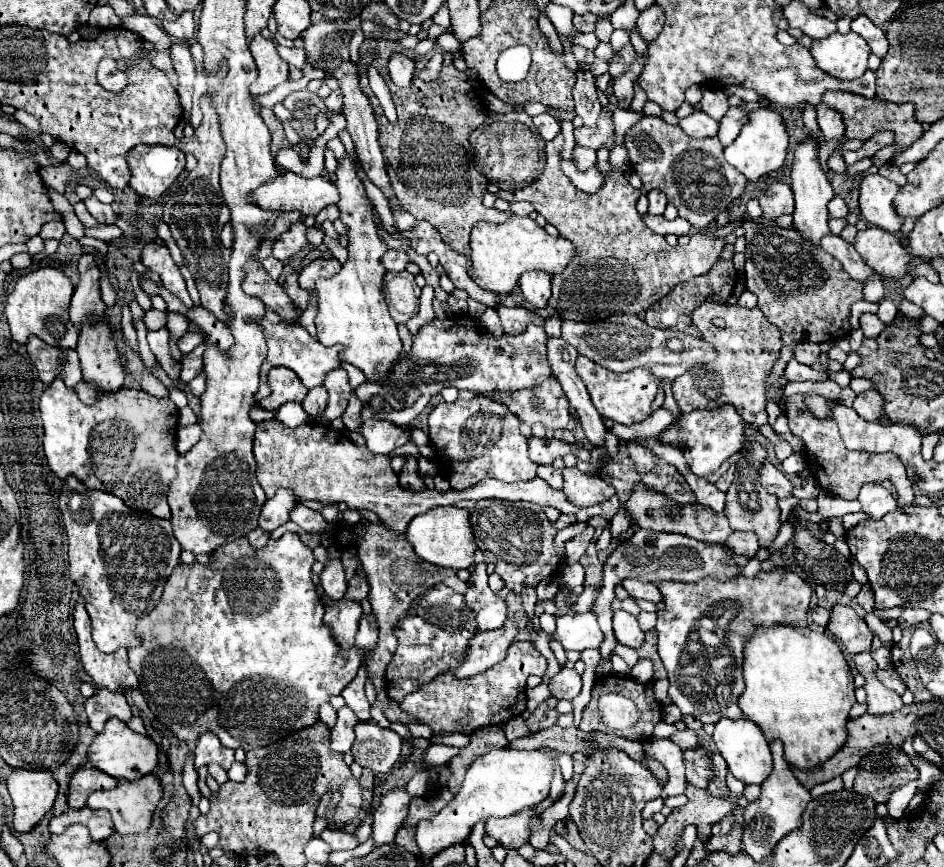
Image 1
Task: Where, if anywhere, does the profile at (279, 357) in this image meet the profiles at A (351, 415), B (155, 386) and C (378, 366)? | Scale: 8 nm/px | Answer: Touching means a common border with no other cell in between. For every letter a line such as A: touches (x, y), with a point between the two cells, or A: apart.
A: apart
B: apart
C: touches (331, 345)

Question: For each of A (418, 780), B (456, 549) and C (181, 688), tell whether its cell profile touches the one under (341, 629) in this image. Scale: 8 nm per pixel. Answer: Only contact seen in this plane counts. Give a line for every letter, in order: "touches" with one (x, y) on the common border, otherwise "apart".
A: apart
B: apart
C: touches (331, 633)

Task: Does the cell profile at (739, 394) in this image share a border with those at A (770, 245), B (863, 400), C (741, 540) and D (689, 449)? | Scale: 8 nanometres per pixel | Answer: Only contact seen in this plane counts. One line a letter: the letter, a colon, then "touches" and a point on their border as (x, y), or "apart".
A: touches (772, 323)
B: apart
C: apart
D: touches (718, 407)

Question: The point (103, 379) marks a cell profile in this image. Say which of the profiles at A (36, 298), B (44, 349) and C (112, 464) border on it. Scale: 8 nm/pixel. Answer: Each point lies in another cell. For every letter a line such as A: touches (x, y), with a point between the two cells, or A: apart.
A: touches (77, 340)
B: touches (79, 364)
C: touches (111, 392)

